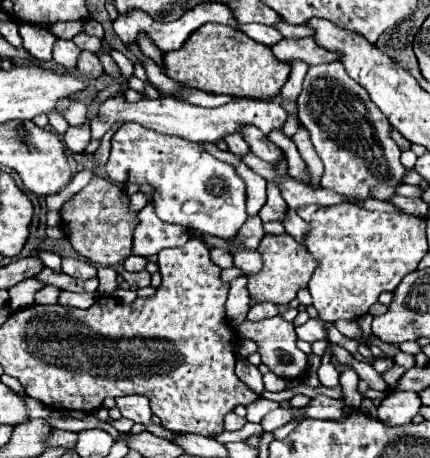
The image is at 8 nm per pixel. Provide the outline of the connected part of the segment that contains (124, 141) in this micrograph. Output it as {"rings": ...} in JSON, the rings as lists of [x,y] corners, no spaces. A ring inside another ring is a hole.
{"rings":[[[126,122],[112,138],[112,150],[110,150],[110,158],[106,162],[106,172],[114,184],[140,184],[140,186],[144,182],[150,184],[154,188],[154,192],[152,192],[154,212],[160,216],[160,220],[174,222],[174,224],[180,224],[190,230],[198,230],[200,234],[224,238],[232,246],[230,254],[234,258],[234,266],[240,268],[244,274],[256,274],[262,268],[262,254],[258,250],[248,250],[242,244],[236,244],[236,236],[248,218],[246,186],[230,164],[216,160],[210,152],[204,150],[204,146],[188,142],[180,136],[160,134],[160,132],[144,128],[140,124]]]}

